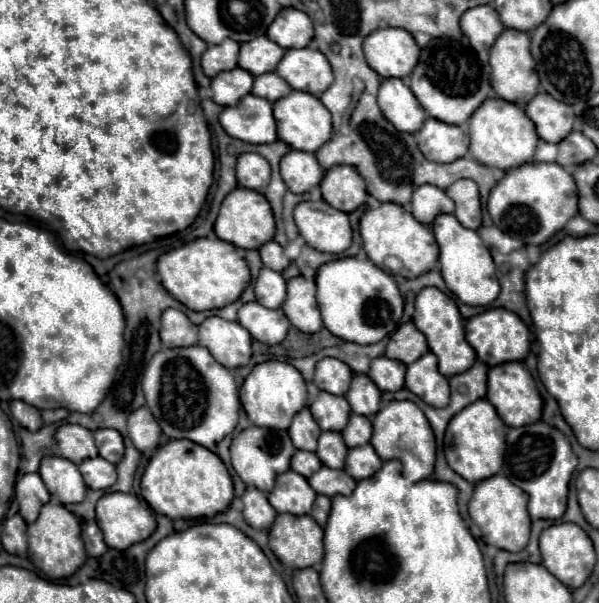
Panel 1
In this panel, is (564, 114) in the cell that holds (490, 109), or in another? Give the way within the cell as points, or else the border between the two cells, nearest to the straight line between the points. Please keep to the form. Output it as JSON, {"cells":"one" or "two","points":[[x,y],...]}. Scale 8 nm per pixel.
{"cells":"two","points":[[524,107],[527,116],[531,119],[531,122],[533,122],[533,124],[536,126],[536,131],[540,139]]}

